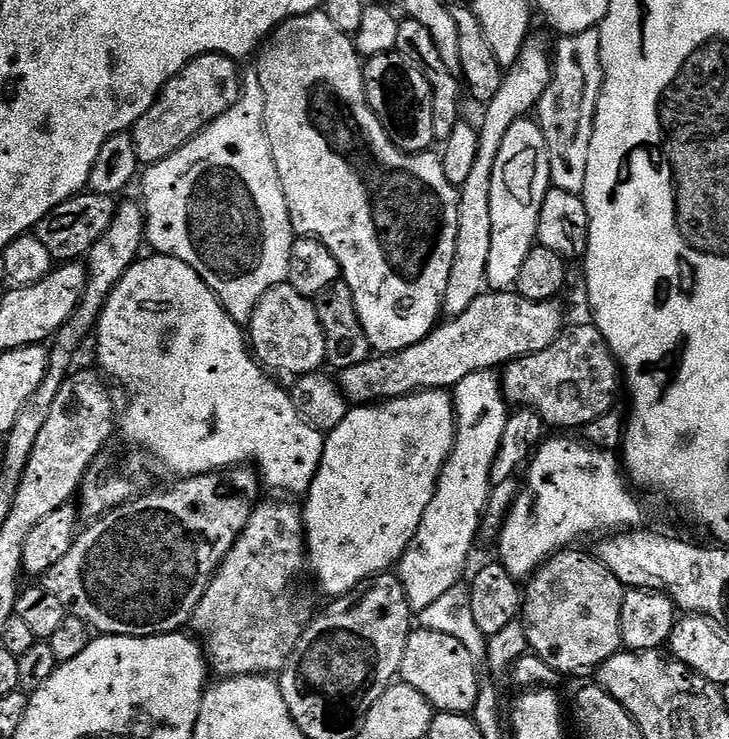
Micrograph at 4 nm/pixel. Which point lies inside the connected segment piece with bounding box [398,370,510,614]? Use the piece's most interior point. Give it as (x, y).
(433, 564)

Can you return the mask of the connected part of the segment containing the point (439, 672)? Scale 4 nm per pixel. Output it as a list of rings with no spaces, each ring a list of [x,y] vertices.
[[[413,627],[406,638],[406,654],[402,654],[399,679],[414,686],[432,704],[437,713],[468,714],[478,702],[482,680],[476,677],[478,660],[457,639],[435,630]]]

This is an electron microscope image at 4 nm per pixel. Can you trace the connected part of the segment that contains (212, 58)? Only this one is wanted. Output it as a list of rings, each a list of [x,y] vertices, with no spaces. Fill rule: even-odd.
[[[211,52],[194,58],[177,76],[166,82],[150,110],[146,110],[130,129],[141,165],[151,166],[170,158],[170,154],[182,150],[182,146],[186,146],[203,128],[234,107],[242,91],[242,72],[236,69],[236,64],[231,56]]]

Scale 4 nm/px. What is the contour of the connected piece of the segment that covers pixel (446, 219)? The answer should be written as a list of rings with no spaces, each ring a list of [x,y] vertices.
[[[323,10],[307,12],[282,22],[264,41],[259,49],[259,56],[260,61],[254,68],[254,75],[258,78],[258,82],[262,86],[262,94],[266,98],[266,110],[264,111],[266,138],[270,142],[274,166],[278,170],[278,178],[282,182],[293,233],[297,237],[314,237],[318,242],[325,244],[330,250],[330,254],[338,260],[342,283],[352,292],[354,306],[360,319],[360,328],[366,334],[373,353],[401,352],[418,342],[422,342],[432,333],[432,329],[441,319],[446,282],[450,282],[450,266],[454,266],[454,246],[458,242],[458,206],[460,205],[457,185],[452,184],[446,178],[446,172],[442,170],[440,156],[435,151],[403,152],[398,150],[398,146],[394,146],[394,142],[390,142],[382,122],[378,122],[374,110],[368,104],[364,89],[362,57],[356,51],[353,37],[347,32],[338,30],[338,26],[334,26],[334,22],[330,22],[330,18]]]

